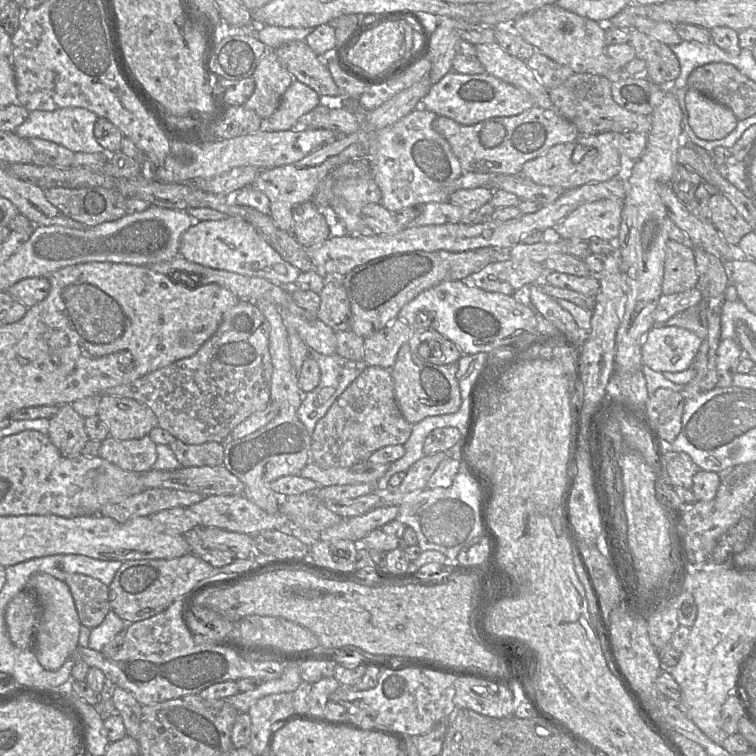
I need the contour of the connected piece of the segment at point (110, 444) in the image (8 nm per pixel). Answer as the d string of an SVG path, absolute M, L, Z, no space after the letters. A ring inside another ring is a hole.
M147 435L140 439L115 440L111 436L101 441L99 457L125 471L148 472L153 469L157 460L157 444Z

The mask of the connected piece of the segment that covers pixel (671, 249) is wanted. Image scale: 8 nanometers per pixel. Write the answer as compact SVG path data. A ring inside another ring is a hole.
M668 240L666 243L662 294L685 292L697 287L694 248Z

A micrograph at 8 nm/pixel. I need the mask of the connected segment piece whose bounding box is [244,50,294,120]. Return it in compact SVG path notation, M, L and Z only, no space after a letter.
M274 51L267 52L260 59L252 78L255 89L244 107L254 111L263 120L277 110L282 95L294 80L292 74L280 63Z

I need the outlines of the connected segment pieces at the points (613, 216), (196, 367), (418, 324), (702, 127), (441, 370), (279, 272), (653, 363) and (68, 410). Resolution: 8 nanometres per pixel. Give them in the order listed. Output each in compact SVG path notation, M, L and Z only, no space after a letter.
M603 199L579 206L554 229L567 241L600 238L615 242L620 230L623 201Z
M239 301L236 305L225 311L216 333L193 356L175 361L166 367L148 373L130 383L111 387L105 390L102 395L128 397L141 404L145 404L156 414L159 427L167 430L176 439L186 444L202 444L206 442L225 443L225 441L230 438L230 433L233 428L253 413L264 410L271 401L270 389L273 367L269 351L269 331L269 322L257 306L249 301Z
M466 280L444 281L421 292L402 307L398 318L406 321L413 330L436 330L454 342L463 354L489 353L496 348L511 346L521 335L534 331L536 327L535 311L518 303L513 295L488 292L470 285Z
M695 89L686 90L685 105L688 112L688 123L700 139L720 140L737 126L738 119L729 108Z
M405 343L401 346L391 374L397 404L410 424L416 424L429 416L454 414L460 409L462 399L456 378L457 370L458 362L445 365L430 362L416 364L409 344Z
M230 216L223 220L195 221L181 237L179 255L213 269L263 278L290 292L301 273L297 267L285 261L251 224Z
M653 326L642 342L642 363L656 372L681 372L690 368L702 339L678 326Z
M70 404L61 405L58 413L49 419L47 436L66 457L80 455L90 440L85 430L85 418Z

